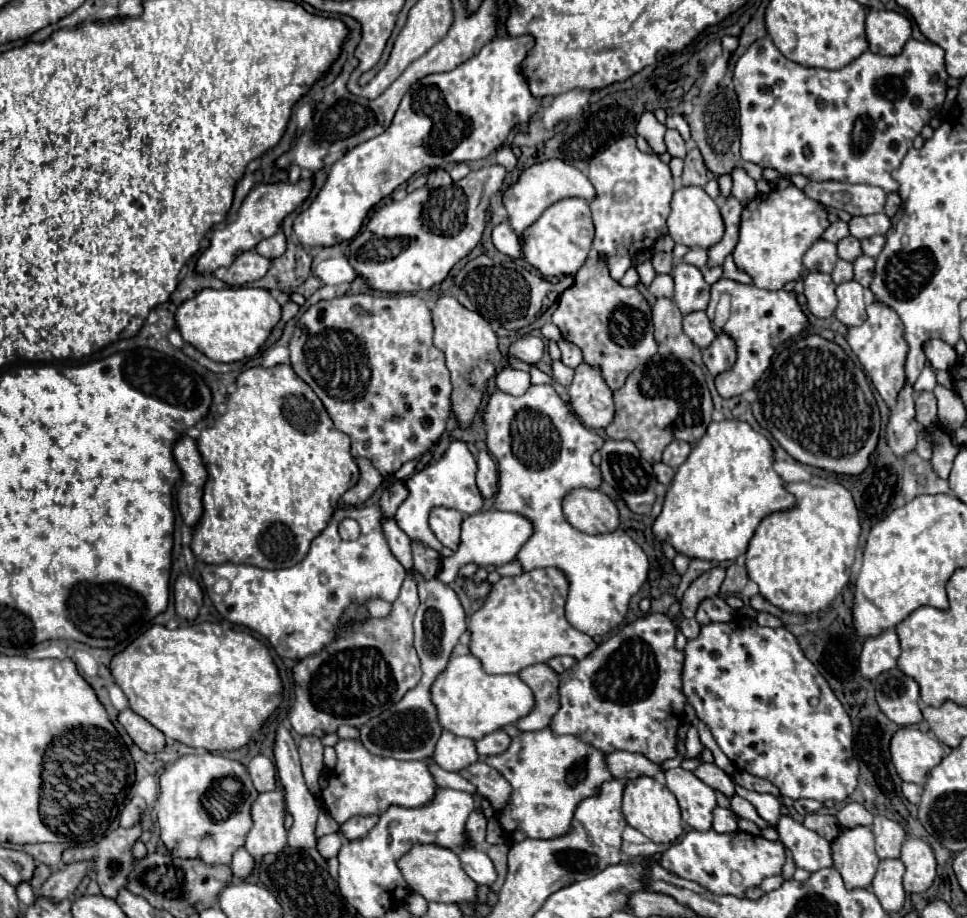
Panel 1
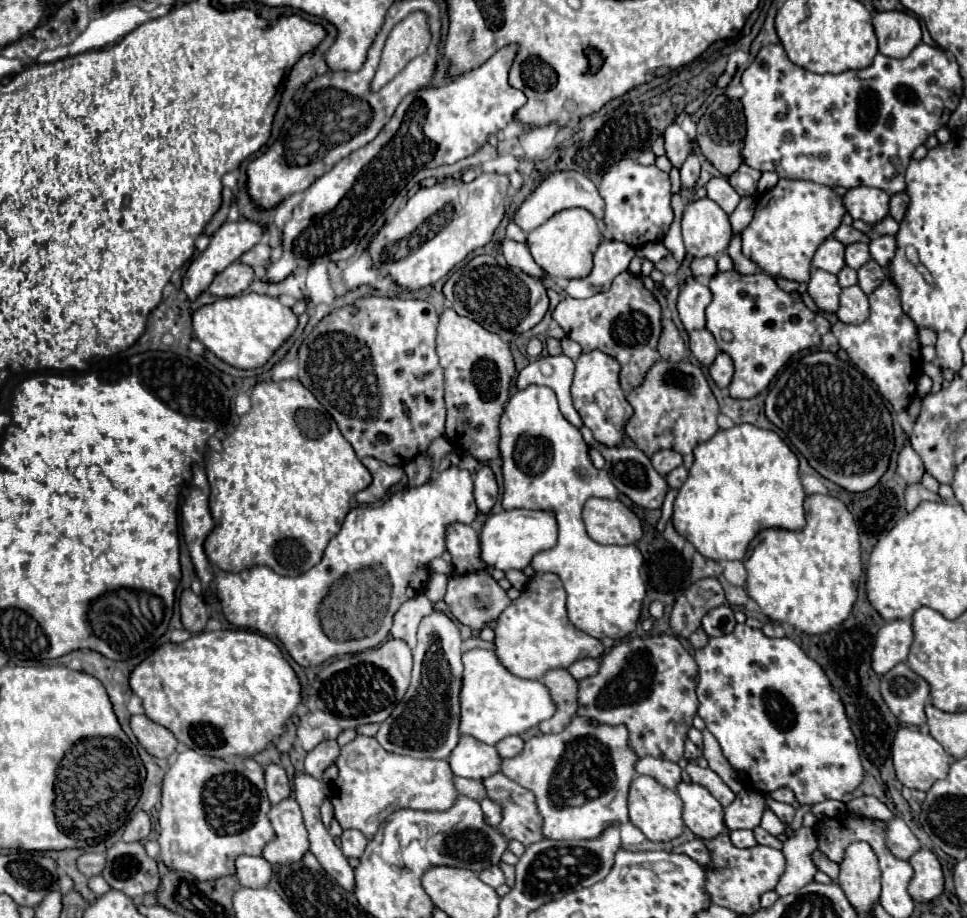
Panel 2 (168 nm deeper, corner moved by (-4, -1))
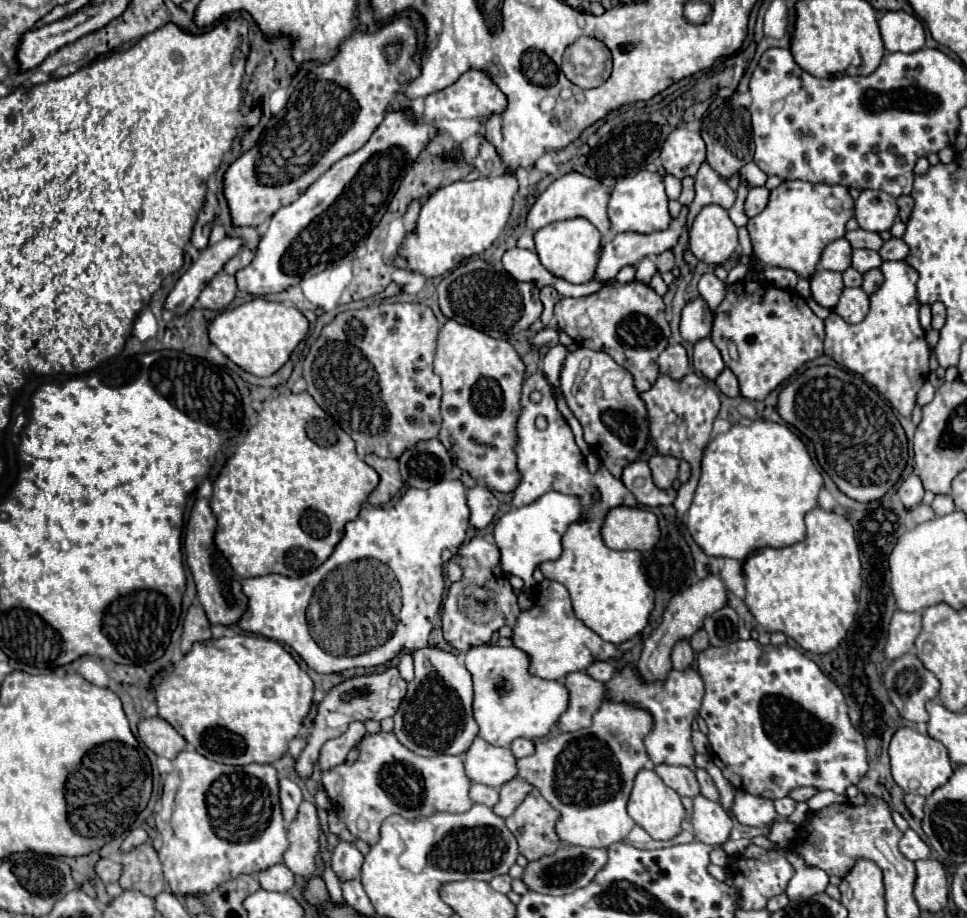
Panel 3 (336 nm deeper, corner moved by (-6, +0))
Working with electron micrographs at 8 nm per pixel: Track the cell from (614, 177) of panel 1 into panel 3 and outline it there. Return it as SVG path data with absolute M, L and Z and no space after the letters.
M639 171L633 177L625 177L617 181L617 185L611 191L609 199L609 219L611 219L611 229L615 233L623 231L637 231L637 233L653 233L653 231L663 231L669 227L671 217L667 209L667 195L665 195L665 185L657 173L649 171Z

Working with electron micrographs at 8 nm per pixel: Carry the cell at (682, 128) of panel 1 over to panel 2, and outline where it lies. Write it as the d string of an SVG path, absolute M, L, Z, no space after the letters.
M691 152L691 156L681 166L681 184L687 186L687 188L695 186L697 178L699 178L699 168L701 168L701 160L695 152Z

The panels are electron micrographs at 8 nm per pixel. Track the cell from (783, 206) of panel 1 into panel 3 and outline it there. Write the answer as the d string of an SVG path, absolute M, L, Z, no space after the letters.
M783 181L771 191L767 207L747 223L753 253L765 265L791 269L799 277L811 277L825 245L845 235L845 223L853 217L853 203L849 189L843 185Z

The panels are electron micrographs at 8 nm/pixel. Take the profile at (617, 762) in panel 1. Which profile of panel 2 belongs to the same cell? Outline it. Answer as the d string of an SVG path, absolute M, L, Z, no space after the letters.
M653 756L639 758L635 762L635 770L637 770L637 774L647 774L647 776L655 778L659 784L663 784L665 788L673 788L673 790L681 780L679 764L669 762L669 760L659 760Z

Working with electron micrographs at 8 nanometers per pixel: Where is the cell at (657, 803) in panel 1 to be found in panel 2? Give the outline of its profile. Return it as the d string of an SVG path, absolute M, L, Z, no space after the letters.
M637 776L631 782L631 790L629 790L629 820L653 842L671 842L675 838L679 838L683 834L683 802L681 798L661 786L655 778L651 776Z

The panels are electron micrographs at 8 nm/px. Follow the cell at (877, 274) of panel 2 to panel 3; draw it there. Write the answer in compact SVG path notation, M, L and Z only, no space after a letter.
M871 269L871 271L867 271L865 275L863 275L863 291L867 293L867 295L873 295L877 289L879 289L879 285L883 283L883 273L881 273L881 269Z

